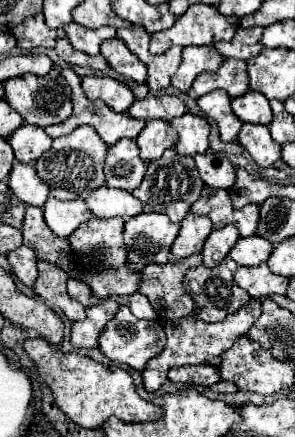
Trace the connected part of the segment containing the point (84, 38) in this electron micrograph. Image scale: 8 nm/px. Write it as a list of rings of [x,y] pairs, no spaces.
[[[74,22],[66,24],[64,32],[66,32],[66,38],[70,40],[70,44],[76,50],[86,52],[90,56],[96,56],[100,52],[100,44],[104,40],[112,40],[116,36],[116,28],[112,28],[112,26],[102,26],[102,28],[90,30],[90,28],[82,28]]]

